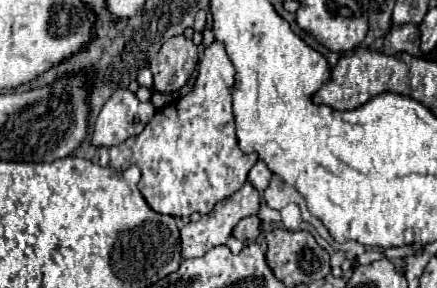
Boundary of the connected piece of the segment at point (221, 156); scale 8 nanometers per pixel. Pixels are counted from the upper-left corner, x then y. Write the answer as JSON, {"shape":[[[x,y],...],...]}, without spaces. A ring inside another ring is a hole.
{"shape":[[[214,40],[200,58],[194,92],[158,110],[142,134],[118,146],[102,146],[98,150],[100,164],[112,170],[138,166],[142,172],[138,188],[158,214],[174,218],[190,216],[192,212],[208,214],[216,202],[244,186],[250,168],[258,160],[254,154],[254,162],[250,162],[250,156],[238,148],[238,140],[234,142],[232,86],[234,66],[222,42]]]}

